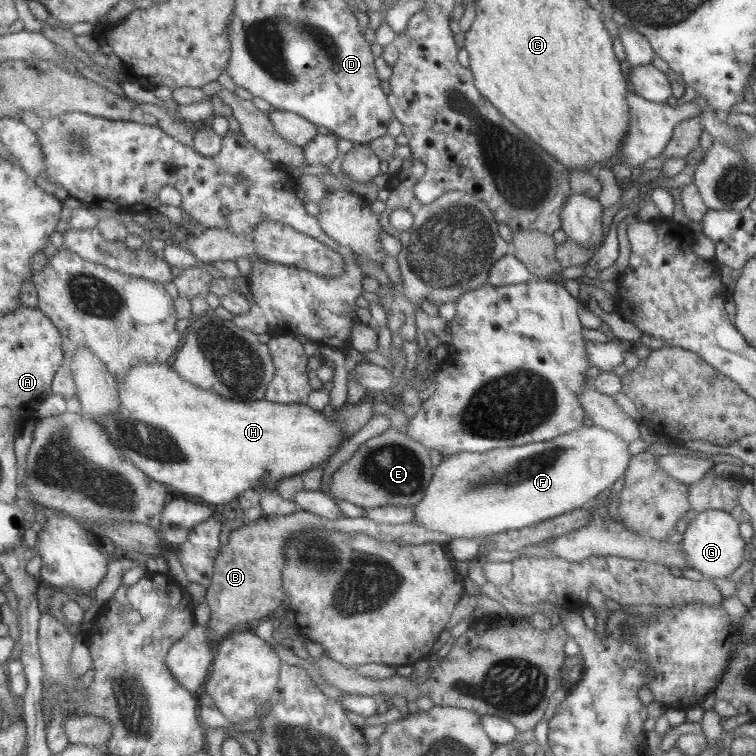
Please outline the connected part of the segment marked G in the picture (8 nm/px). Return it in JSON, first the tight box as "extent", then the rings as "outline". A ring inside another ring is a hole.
{"extent":[677,510,745,578],"outline":[[[704,510],[699,512],[685,527],[682,540],[677,544],[681,553],[685,553],[687,566],[698,570],[708,578],[727,578],[743,562],[745,542],[739,537],[738,522],[729,513],[722,510]]]}

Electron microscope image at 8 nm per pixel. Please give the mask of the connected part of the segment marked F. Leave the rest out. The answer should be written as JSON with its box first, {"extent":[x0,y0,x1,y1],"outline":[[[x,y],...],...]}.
{"extent":[411,425,632,540],"outline":[[[591,425],[548,441],[521,446],[499,446],[485,452],[457,452],[441,459],[421,500],[414,505],[411,522],[449,537],[475,540],[489,534],[520,529],[589,505],[605,488],[615,486],[632,457],[627,443],[614,432]]]}

